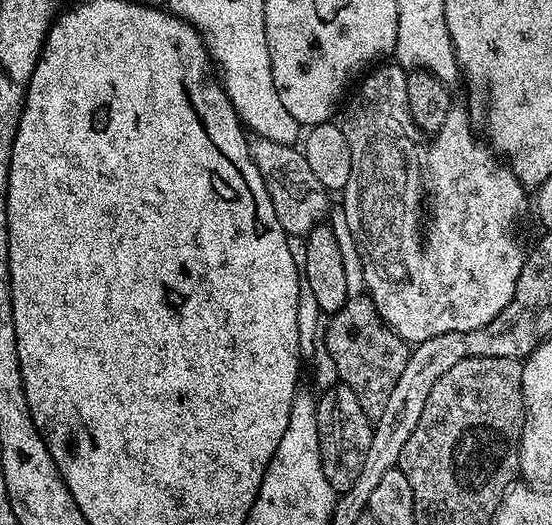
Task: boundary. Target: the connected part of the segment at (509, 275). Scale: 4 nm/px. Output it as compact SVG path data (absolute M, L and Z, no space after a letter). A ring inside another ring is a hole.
M391 65L392 67L381 66L374 68L379 68L379 70L371 69L361 79L361 82L363 81L362 87L358 91L355 89L353 91L353 94L355 93L354 99L352 99L352 94L349 101L345 103L345 106L347 105L346 119L341 119L340 122L344 136L348 140L348 148L352 152L352 172L350 173L346 189L341 191L340 194L340 198L342 198L342 214L346 217L347 228L350 229L347 230L349 237L354 239L364 263L362 281L365 289L367 291L370 289L368 297L375 308L378 309L378 315L407 344L417 344L431 340L434 336L441 336L445 333L472 332L474 329L480 329L482 326L488 325L494 318L500 316L517 290L517 280L522 274L522 266L526 262L527 255L527 251L525 249L522 250L521 240L518 239L518 221L525 216L526 210L528 214L532 206L528 194L526 198L527 187L519 175L517 178L501 162L503 159L489 145L481 144L482 146L478 146L477 140L474 139L474 130L470 127L469 116L464 111L458 110L458 108L451 109L450 113L446 115L444 128L440 128L437 134L426 140L430 142L422 142L423 135L412 129L412 118L410 122L412 107L409 100L406 99L405 77L394 78L395 67L393 65ZM425 198L430 201L430 231L426 234L426 242L422 242L422 201Z

